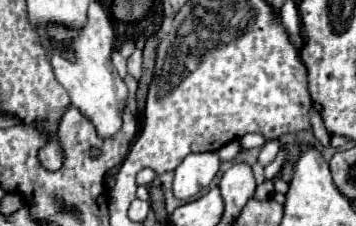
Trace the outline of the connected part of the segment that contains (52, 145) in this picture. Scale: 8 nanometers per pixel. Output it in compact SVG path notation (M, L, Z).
M51 138L51 140L45 144L45 148L41 148L39 160L41 160L41 164L43 164L47 170L57 170L57 168L61 168L63 156L61 156L61 148L59 148L59 144L57 144L55 138Z

